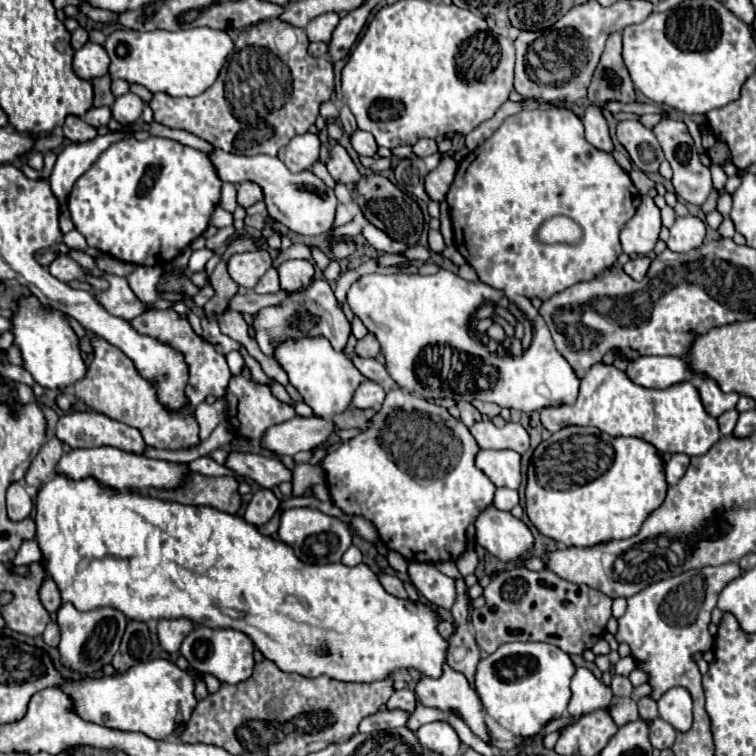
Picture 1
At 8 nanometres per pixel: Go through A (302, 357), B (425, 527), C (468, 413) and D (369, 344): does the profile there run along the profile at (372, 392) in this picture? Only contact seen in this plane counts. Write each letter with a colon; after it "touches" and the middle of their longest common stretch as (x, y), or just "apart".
A: touches (355, 391)
B: touches (382, 403)
C: apart
D: apart

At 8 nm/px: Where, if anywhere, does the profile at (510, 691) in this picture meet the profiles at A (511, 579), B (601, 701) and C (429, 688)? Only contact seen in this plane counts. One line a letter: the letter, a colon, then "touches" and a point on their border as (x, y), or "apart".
A: touches (528, 641)
B: touches (570, 690)
C: touches (481, 702)

